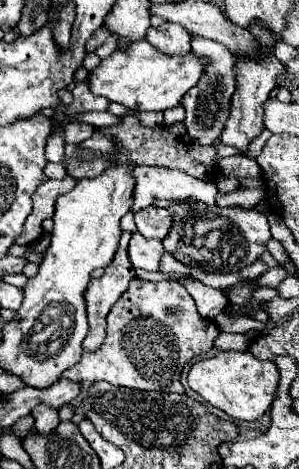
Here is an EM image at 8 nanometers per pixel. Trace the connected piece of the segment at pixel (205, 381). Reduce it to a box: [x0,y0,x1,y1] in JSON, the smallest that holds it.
[189,351,279,421]

